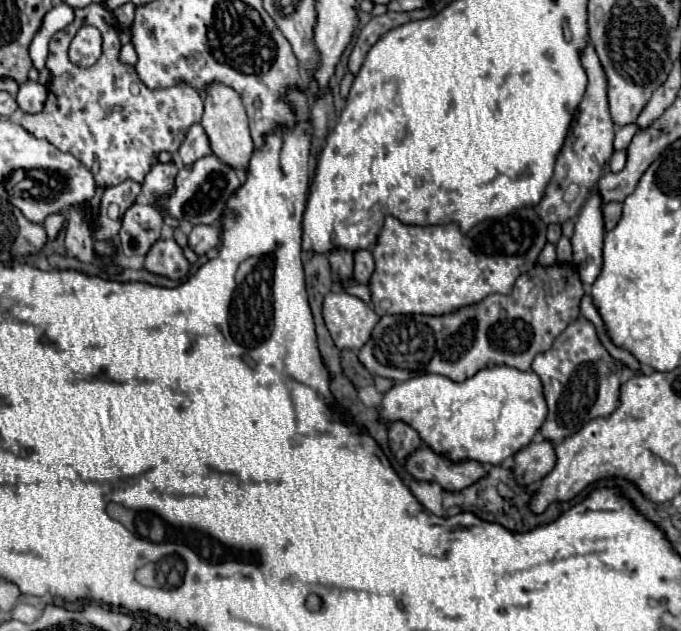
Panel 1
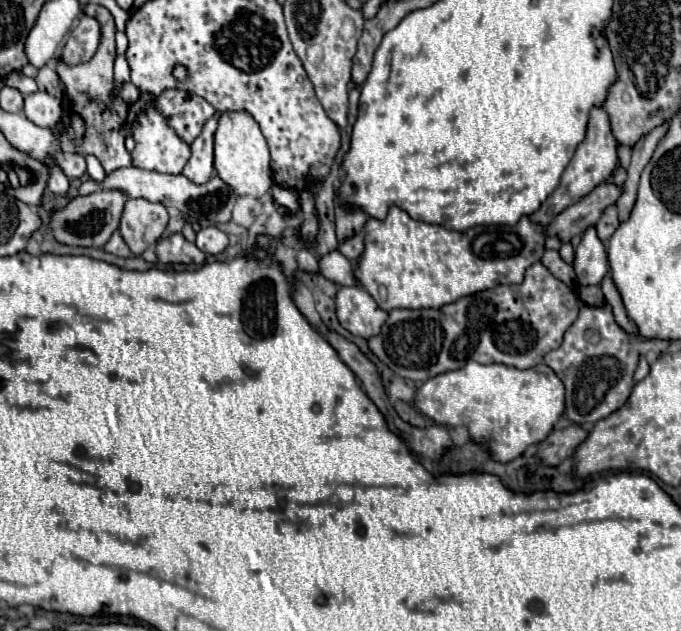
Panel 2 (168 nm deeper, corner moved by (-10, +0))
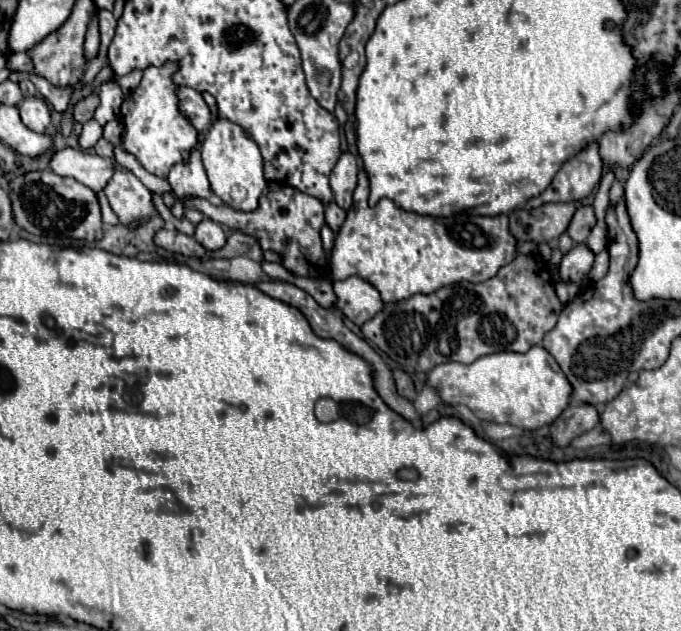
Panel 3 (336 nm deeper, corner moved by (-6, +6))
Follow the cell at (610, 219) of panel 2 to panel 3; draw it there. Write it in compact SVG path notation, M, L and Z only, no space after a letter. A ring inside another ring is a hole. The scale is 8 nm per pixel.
M584 205L576 211L570 227L568 227L568 235L578 241L578 243L584 243L588 239L588 233L592 231L592 227L596 225L596 215L594 215L594 209L592 205Z

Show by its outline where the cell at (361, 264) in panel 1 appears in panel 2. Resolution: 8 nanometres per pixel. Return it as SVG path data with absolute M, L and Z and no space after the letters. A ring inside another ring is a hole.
M356 233L356 235L352 235L350 239L346 239L346 241L342 241L340 245L338 245L338 251L344 255L344 257L348 257L352 263L356 263L358 259L360 259L360 255L362 255L362 251L364 251L364 243L362 243L362 235L360 233Z

